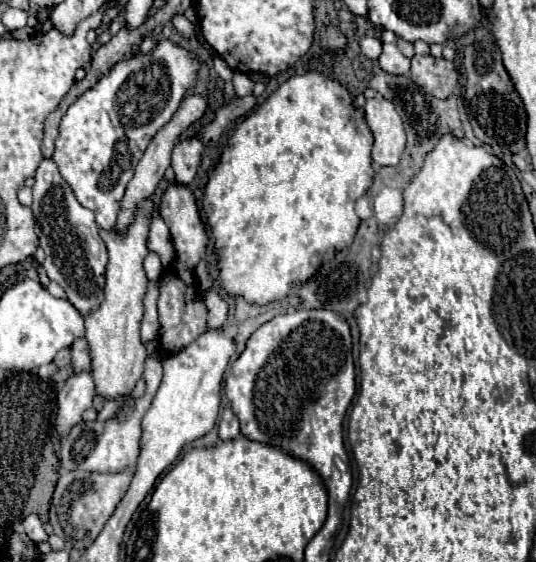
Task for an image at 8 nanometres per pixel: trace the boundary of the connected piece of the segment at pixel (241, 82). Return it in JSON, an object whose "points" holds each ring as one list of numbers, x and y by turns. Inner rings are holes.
{"points":[[235,74,233,76,233,88,235,88,235,94,239,98,249,96,253,92,253,80,249,76,245,76,245,74]]}

